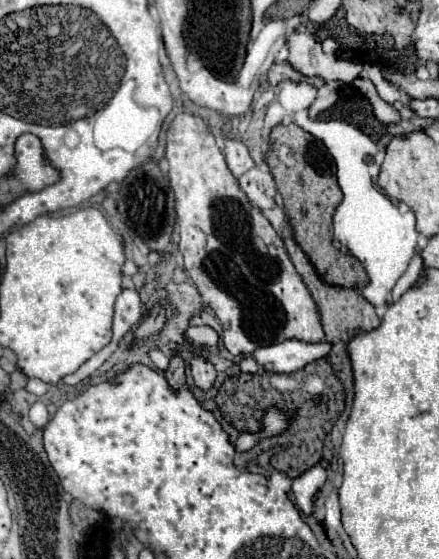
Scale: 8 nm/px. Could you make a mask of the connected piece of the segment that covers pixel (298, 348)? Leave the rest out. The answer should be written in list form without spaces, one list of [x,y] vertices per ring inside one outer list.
[[[287,339],[283,343],[275,343],[269,347],[259,347],[253,353],[257,365],[269,373],[293,373],[303,369],[307,363],[313,363],[329,353],[331,345],[323,343],[303,343],[295,339]]]

